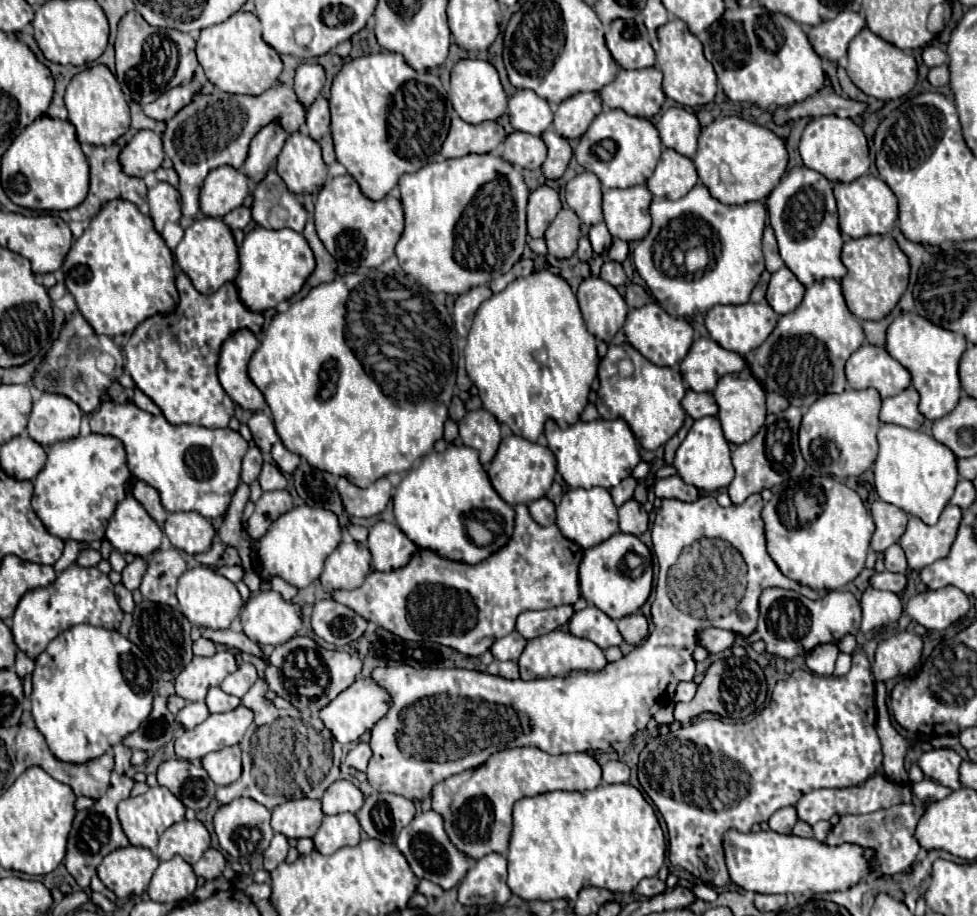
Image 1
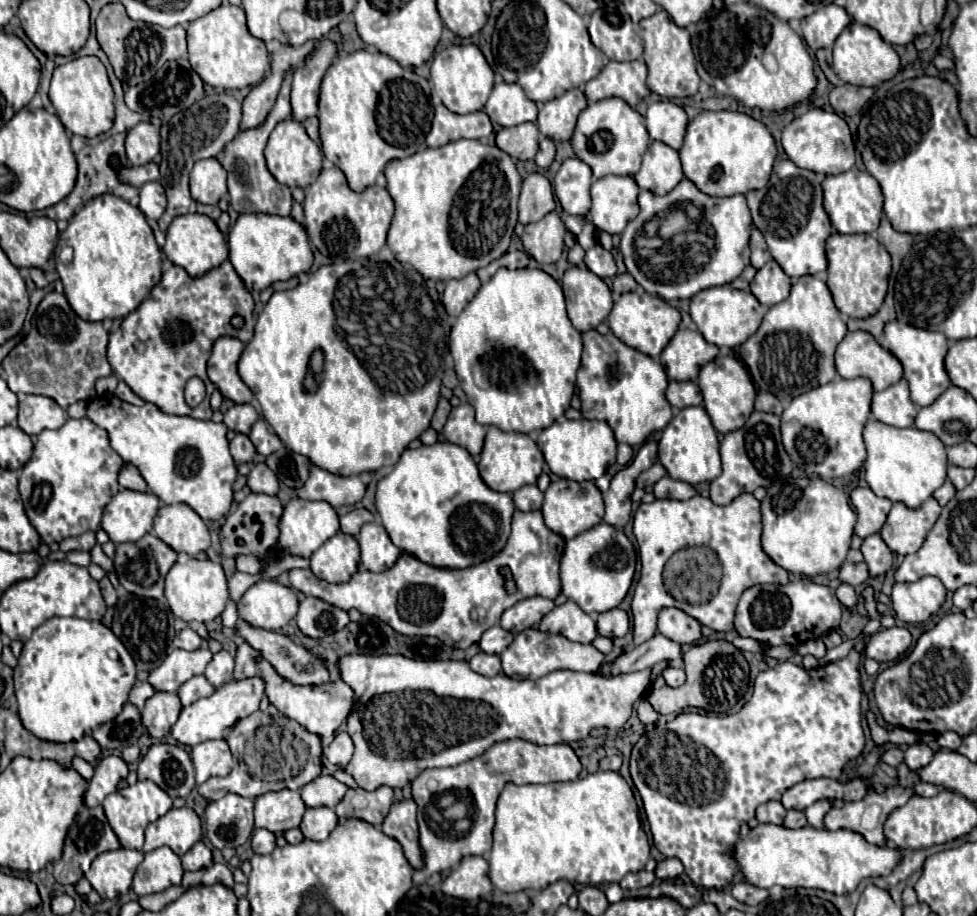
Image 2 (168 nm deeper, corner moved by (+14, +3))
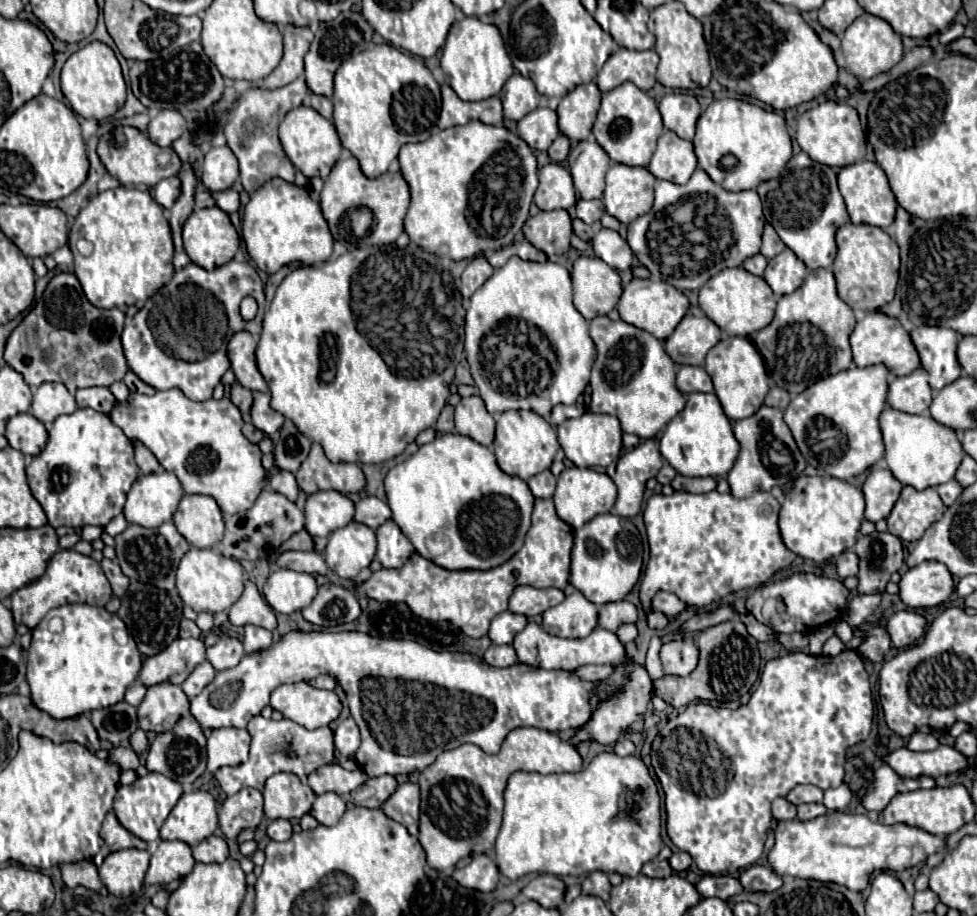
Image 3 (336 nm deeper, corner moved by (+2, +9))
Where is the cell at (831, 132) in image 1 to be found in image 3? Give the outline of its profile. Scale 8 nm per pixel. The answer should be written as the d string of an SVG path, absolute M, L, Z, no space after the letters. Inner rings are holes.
M827 100L817 108L801 114L797 120L797 142L801 150L809 154L809 158L833 168L843 168L865 158L865 134L859 124L857 110L841 102Z

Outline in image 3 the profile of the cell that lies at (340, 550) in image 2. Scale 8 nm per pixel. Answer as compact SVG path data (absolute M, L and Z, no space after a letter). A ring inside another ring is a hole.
M349 522L347 526L329 534L325 562L339 578L353 580L363 568L369 568L375 548L375 532L365 524Z

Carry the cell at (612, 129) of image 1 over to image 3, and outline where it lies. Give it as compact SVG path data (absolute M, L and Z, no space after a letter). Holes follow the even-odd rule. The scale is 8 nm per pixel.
M623 82L615 90L603 96L597 122L593 126L593 134L597 142L605 148L609 158L627 166L647 166L649 158L657 146L657 138L665 132L661 114L657 110L655 100L639 90L633 82Z

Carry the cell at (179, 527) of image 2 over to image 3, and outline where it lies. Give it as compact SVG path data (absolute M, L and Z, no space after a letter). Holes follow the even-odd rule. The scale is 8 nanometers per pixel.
M185 494L175 518L177 530L185 540L197 548L211 548L221 542L225 532L225 522L221 508L211 496L189 496Z

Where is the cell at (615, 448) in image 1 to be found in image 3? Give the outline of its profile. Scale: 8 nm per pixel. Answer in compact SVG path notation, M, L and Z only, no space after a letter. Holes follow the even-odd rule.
M585 412L579 418L565 420L563 424L557 426L559 434L559 444L565 452L565 456L579 468L589 468L589 466L609 466L615 462L621 454L621 426L617 418L609 414L595 414L595 412Z

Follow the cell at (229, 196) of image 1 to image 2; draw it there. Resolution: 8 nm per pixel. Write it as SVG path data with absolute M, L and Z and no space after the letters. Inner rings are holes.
M215 158L199 160L191 172L191 198L201 204L217 204L227 194L227 172Z

